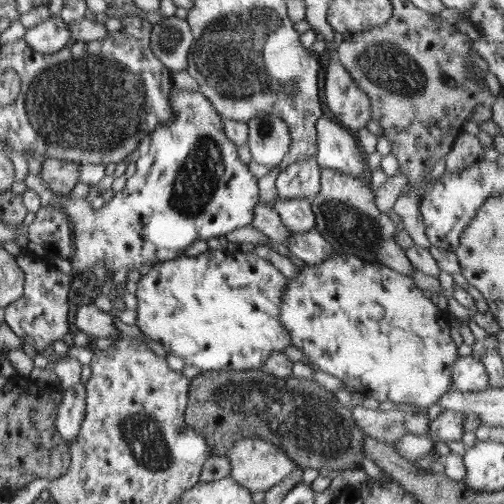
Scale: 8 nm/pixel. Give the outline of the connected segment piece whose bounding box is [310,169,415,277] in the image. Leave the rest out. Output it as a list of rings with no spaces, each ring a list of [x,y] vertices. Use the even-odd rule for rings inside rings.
[[[321,169],[320,191],[310,199],[310,202],[313,215],[316,217],[314,229],[330,242],[337,252],[358,256],[370,264],[383,264],[400,274],[411,276],[415,268],[406,257],[406,250],[402,249],[394,239],[394,235],[398,232],[396,224],[386,213],[378,209],[374,192],[368,188],[364,179],[334,169]]]

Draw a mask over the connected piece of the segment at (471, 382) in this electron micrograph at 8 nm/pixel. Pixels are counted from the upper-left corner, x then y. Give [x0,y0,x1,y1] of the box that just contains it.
[452,355,489,392]

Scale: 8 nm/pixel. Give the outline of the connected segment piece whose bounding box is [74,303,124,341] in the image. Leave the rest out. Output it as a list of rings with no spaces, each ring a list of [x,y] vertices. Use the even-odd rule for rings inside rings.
[[[94,303],[80,305],[74,314],[74,324],[86,332],[91,341],[110,336],[114,340],[123,338],[124,335],[116,329],[112,320],[110,313],[101,311]]]

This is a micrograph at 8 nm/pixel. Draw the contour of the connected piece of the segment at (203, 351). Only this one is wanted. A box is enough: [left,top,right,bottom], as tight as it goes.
[136,248,292,374]

